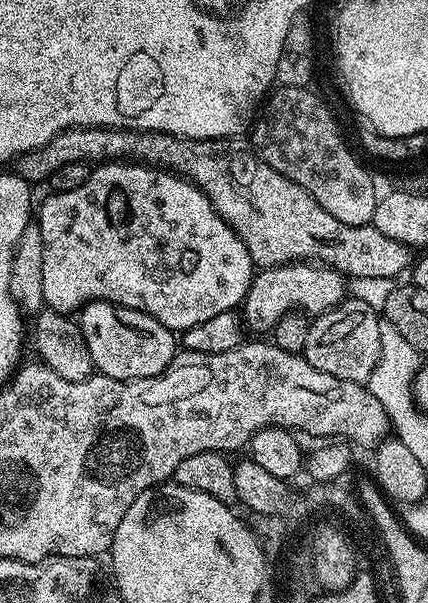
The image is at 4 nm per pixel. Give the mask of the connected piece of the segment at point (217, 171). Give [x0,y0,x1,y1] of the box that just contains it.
[16,127,412,281]

